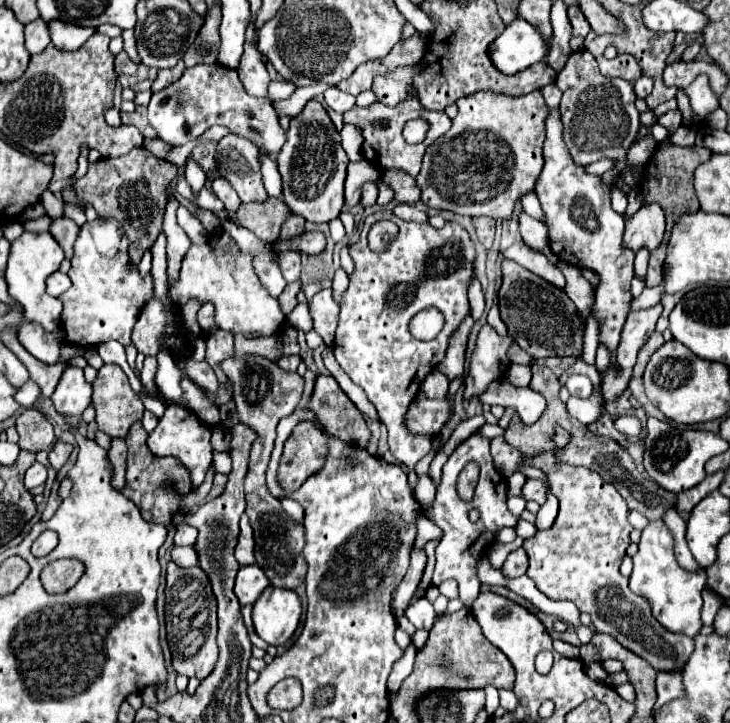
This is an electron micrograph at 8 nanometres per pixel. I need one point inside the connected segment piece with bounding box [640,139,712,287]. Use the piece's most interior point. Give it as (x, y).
(667, 177)

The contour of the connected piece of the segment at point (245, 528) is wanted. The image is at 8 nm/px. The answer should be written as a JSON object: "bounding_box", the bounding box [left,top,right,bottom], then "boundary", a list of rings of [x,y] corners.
{"bounding_box":[236,515,254,565],"boundary":[[[246,515],[240,519],[240,539],[236,545],[236,559],[240,565],[254,563],[254,537],[252,537],[252,527]]]}

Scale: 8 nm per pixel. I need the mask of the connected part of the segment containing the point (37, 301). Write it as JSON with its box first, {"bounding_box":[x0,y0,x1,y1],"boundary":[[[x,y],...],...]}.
{"bounding_box":[4,231,64,331],"boundary":[[[24,231],[18,239],[10,243],[10,257],[8,257],[6,273],[4,273],[4,279],[8,283],[8,293],[24,305],[24,321],[38,323],[44,331],[54,331],[58,327],[62,305],[56,297],[50,297],[46,293],[44,281],[48,279],[48,275],[58,271],[62,259],[64,259],[64,251],[50,237],[50,233]]]}

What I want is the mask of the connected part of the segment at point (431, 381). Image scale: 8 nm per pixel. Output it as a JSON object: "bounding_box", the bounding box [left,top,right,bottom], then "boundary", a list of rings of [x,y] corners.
{"bounding_box":[422,369,448,399],"boundary":[[[434,369],[432,375],[428,375],[422,383],[422,393],[428,397],[428,399],[444,399],[446,391],[448,391],[448,379],[442,377],[442,373],[438,369]]]}

